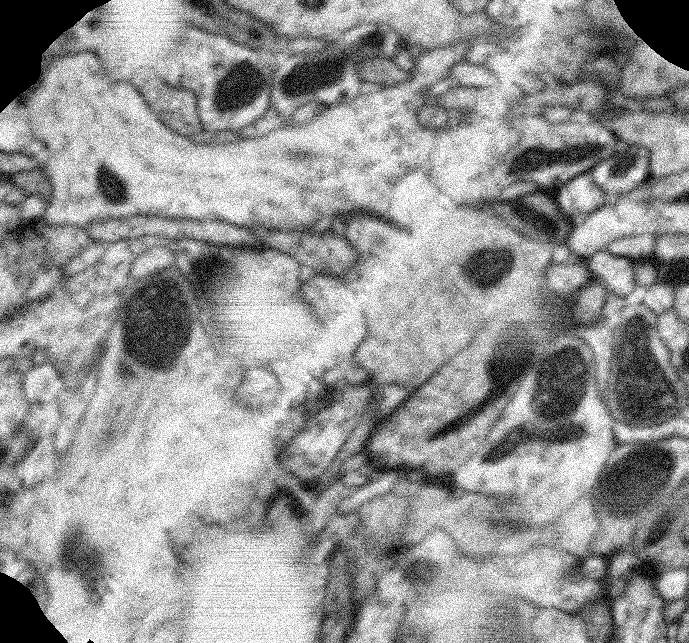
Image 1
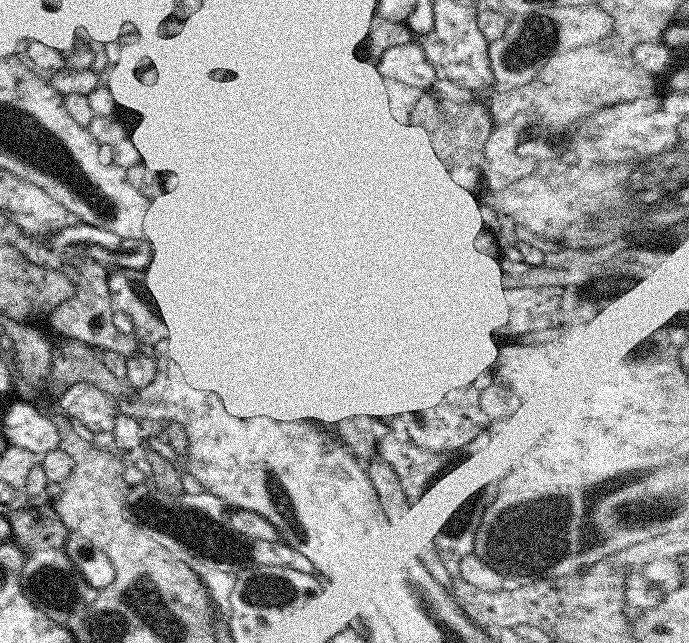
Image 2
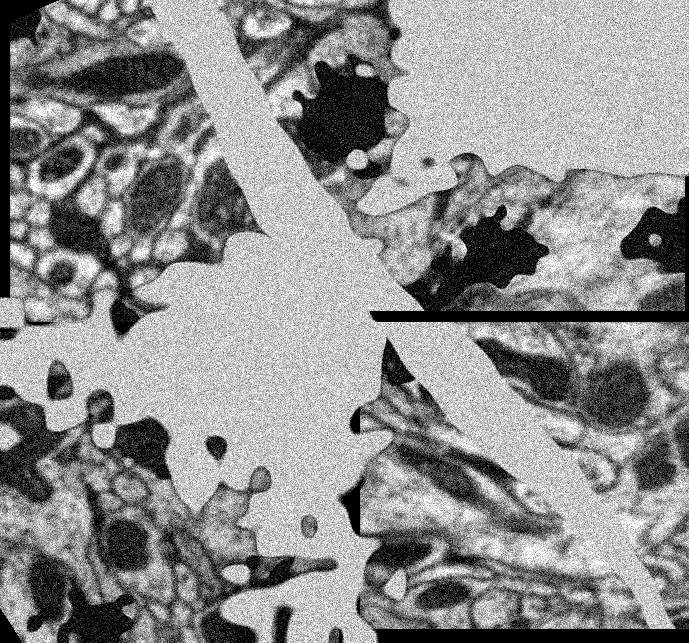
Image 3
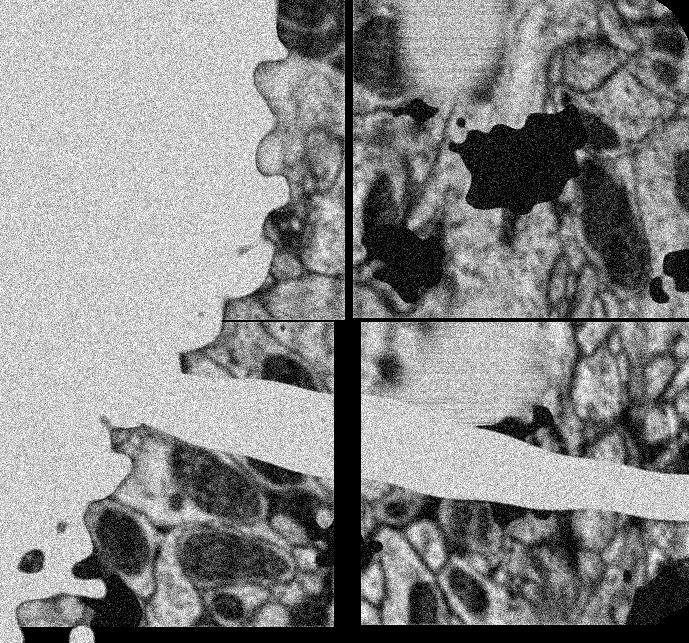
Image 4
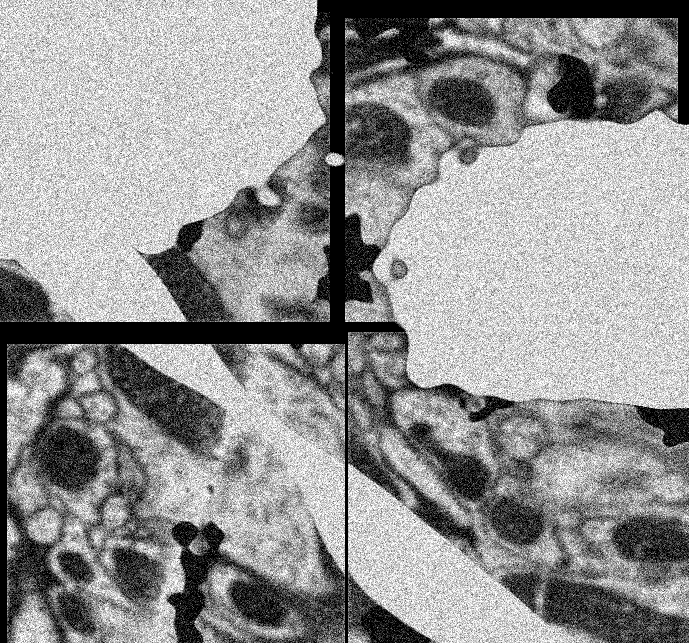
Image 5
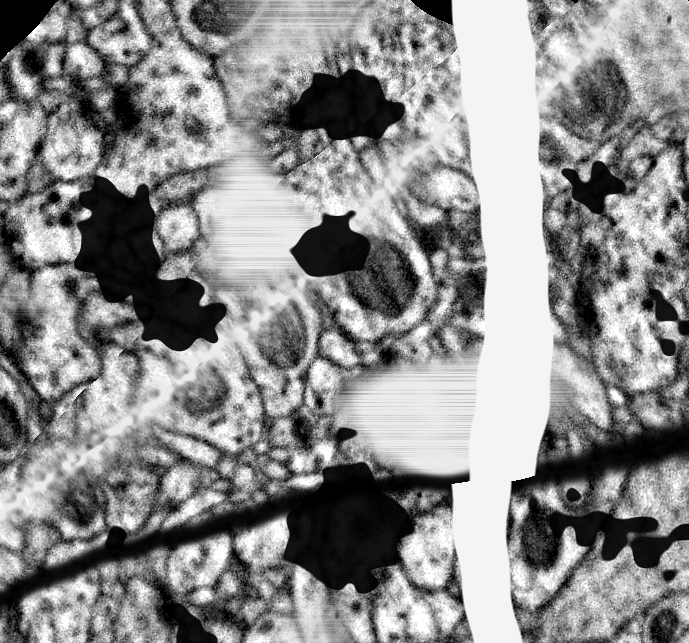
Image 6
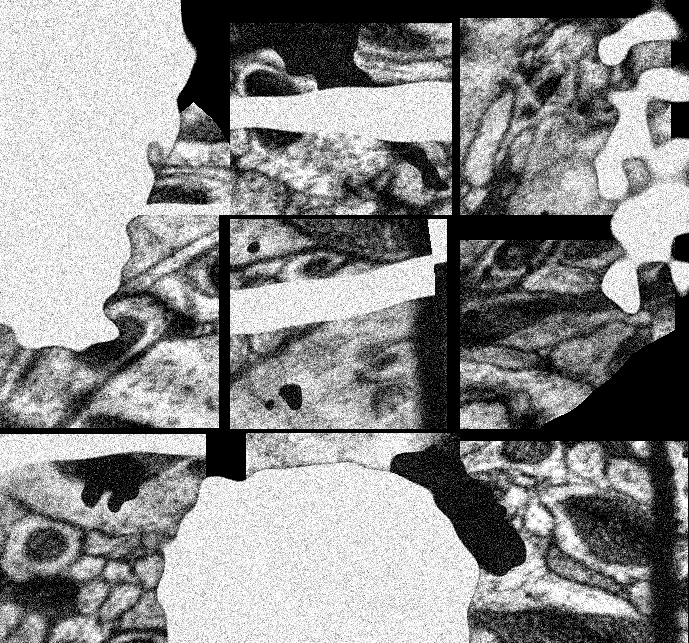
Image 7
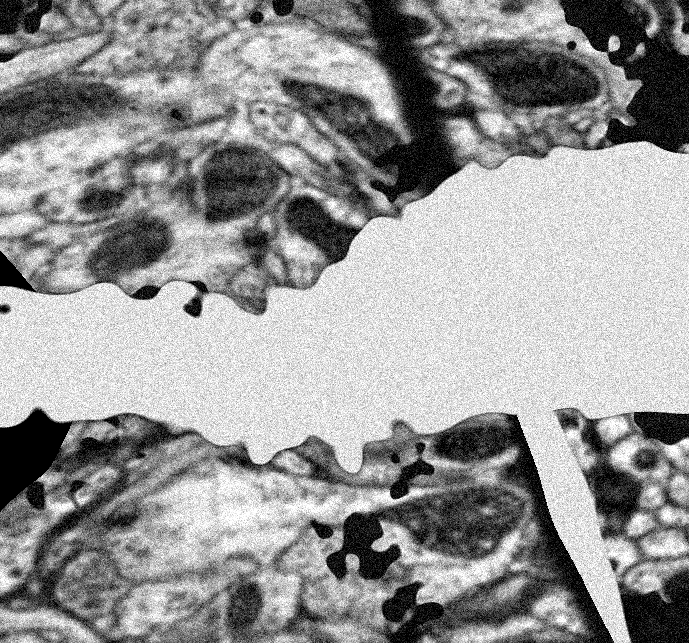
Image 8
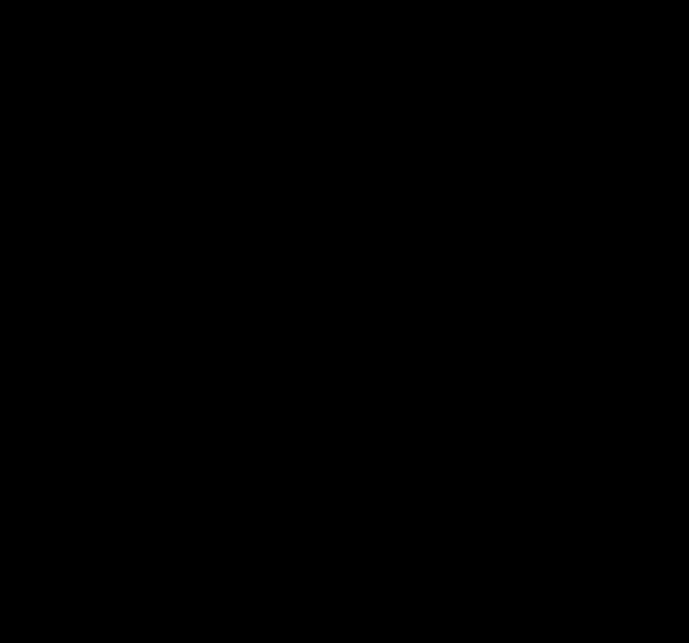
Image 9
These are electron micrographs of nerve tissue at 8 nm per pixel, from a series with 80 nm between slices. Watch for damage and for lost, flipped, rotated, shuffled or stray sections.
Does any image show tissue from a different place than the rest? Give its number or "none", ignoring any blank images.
6

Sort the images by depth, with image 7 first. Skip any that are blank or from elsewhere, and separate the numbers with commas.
7, 5, 3, 8, 4, 2, 1

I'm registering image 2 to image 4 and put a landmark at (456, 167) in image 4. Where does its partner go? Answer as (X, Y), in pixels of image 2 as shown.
(347, 470)

